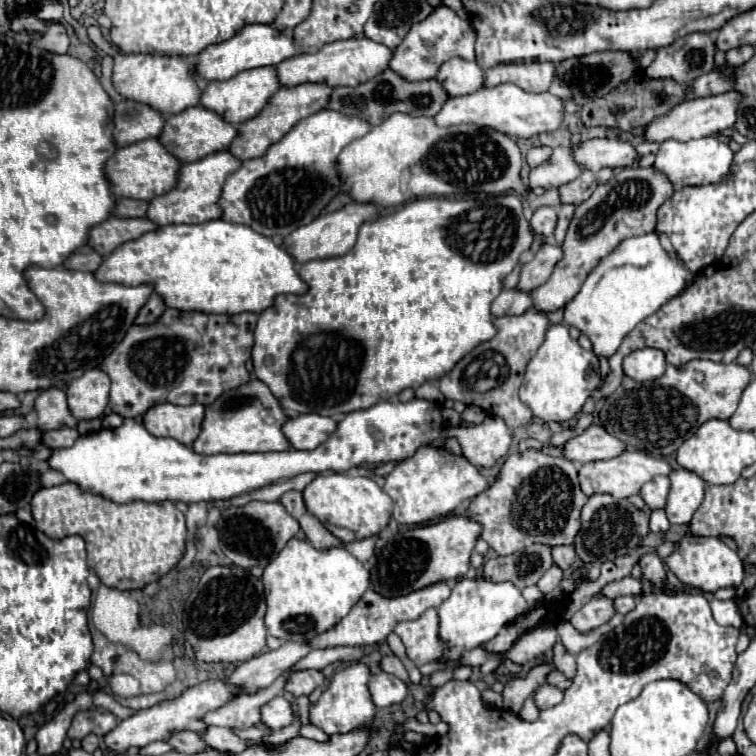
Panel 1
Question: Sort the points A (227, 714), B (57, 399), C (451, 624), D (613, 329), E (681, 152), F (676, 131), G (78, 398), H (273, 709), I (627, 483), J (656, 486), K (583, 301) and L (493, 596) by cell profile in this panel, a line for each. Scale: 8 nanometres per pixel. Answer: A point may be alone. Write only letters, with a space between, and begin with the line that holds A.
A
B
C L
D K
E
F
G
H
I
J

